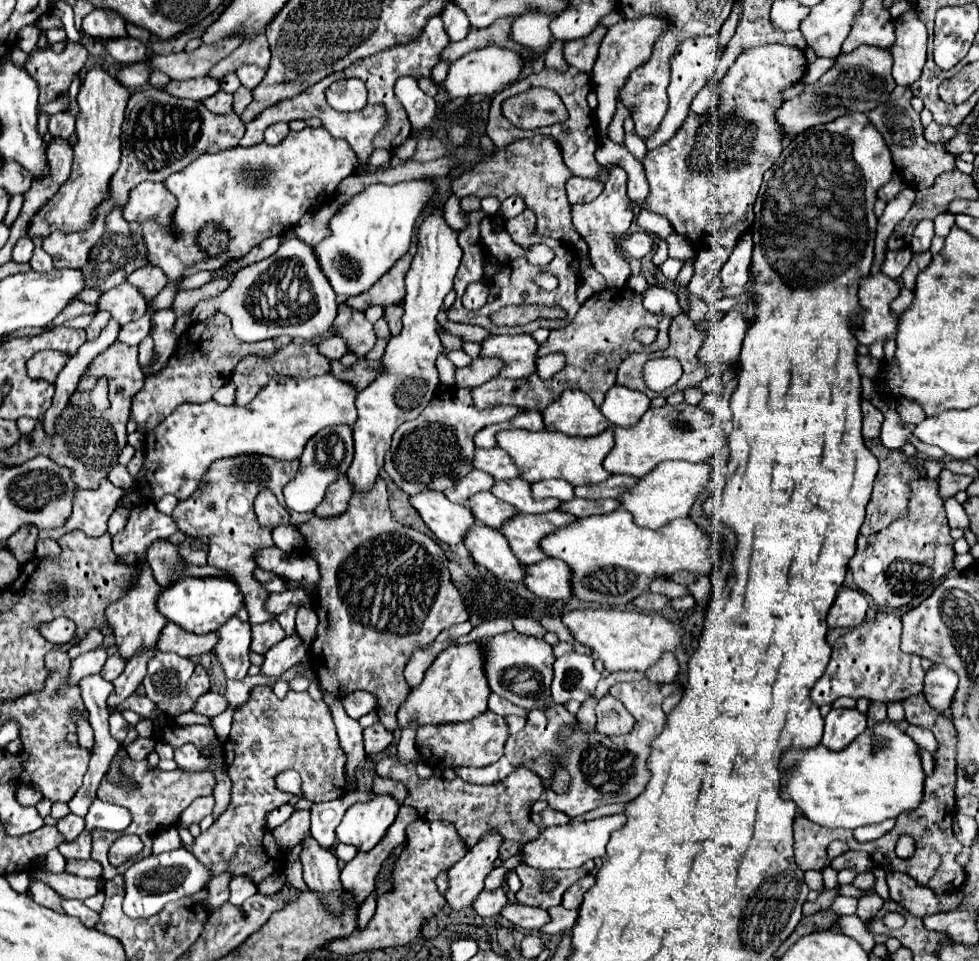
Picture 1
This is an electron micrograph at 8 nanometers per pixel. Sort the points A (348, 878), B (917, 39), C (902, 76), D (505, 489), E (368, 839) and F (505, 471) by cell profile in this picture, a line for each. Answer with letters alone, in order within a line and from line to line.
A
B C
D
E
F

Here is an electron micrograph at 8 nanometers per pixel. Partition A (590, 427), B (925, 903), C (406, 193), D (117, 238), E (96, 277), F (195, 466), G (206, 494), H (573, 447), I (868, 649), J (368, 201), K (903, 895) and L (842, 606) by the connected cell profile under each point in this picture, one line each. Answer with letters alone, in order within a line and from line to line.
A
B K
C J
D E
F
G
H
I
L

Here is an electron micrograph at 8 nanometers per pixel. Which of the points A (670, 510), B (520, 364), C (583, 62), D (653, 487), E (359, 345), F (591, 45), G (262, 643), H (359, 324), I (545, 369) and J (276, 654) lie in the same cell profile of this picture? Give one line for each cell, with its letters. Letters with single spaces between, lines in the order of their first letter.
A D
B
C F
E H
G
I
J

